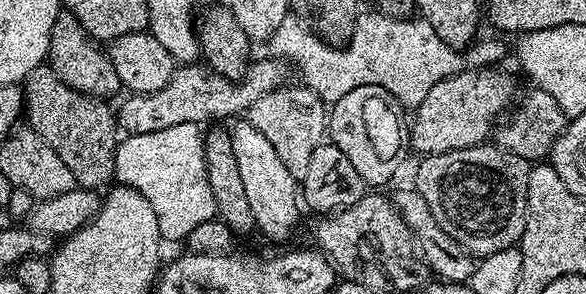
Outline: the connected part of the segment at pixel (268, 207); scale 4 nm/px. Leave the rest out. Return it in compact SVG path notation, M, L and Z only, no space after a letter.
M240 119L235 122L236 126L231 126L233 139L233 149L235 161L238 162L239 177L242 178L243 188L246 190L247 201L253 212L255 228L264 232L272 241L284 241L296 229L296 224L300 221L300 209L302 210L302 185L290 171L286 171L286 163L278 159L278 151L270 144L270 139L258 131L258 127L251 125L247 119Z

